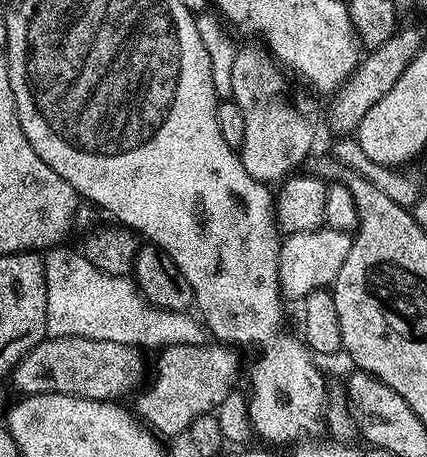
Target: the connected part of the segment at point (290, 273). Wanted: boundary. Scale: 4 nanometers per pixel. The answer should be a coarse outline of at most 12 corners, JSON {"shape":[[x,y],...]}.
{"shape":[[326,224],[279,244],[279,290],[302,300],[330,287],[352,235]]}

